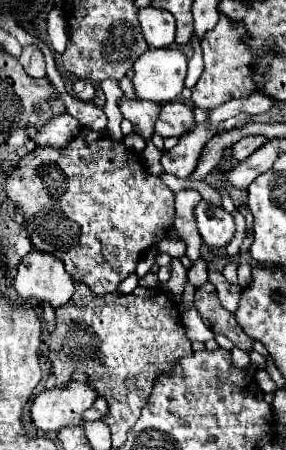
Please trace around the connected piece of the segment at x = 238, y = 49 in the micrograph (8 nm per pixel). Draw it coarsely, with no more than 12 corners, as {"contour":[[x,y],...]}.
{"contour":[[228,18],[202,40],[204,72],[194,106],[254,94],[254,54]]}

